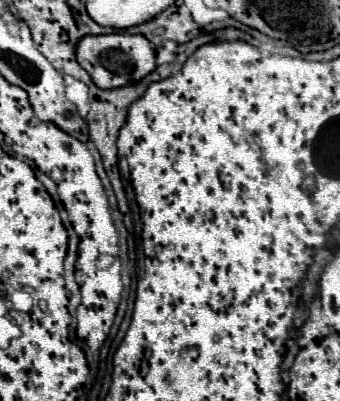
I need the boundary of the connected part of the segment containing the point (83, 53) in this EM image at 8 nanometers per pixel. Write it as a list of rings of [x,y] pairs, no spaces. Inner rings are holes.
[[[101,34],[83,36],[75,48],[77,62],[99,88],[119,88],[139,82],[155,70],[155,48],[141,34]]]

